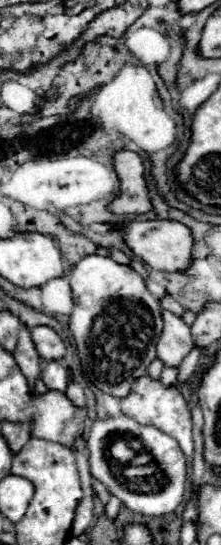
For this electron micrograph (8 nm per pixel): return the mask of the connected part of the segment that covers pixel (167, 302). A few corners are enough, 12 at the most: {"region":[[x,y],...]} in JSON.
{"region":[[171,295],[161,299],[161,307],[183,317],[183,309]]}

